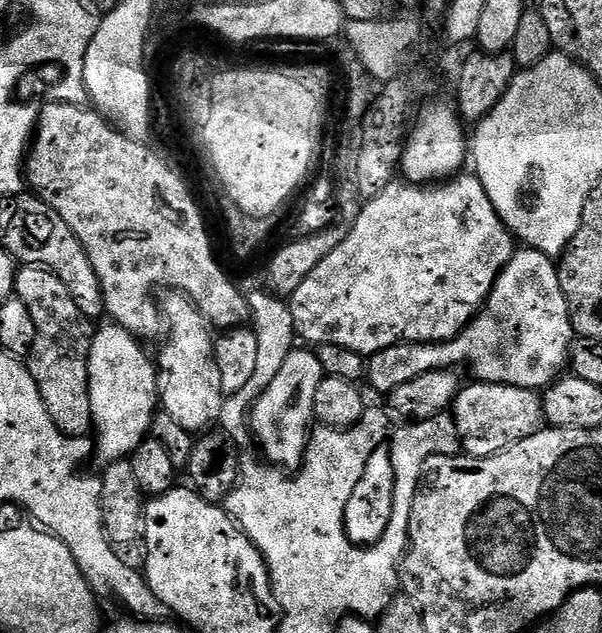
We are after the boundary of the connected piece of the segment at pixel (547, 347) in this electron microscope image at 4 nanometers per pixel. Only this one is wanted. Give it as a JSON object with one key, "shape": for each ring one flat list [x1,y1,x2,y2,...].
{"shape":[[523,247,515,251,508,266,504,266,504,270,496,278,486,303,478,309,474,319,458,335,450,340,442,340,439,344,388,346,375,356,369,357,364,368,364,380,376,391,388,394,396,390,396,386,404,386,404,382,412,382,412,378,420,378,420,374,445,368,462,370,462,367,466,367,470,368,471,374,474,375,471,377,475,381,484,384,507,384,517,388,545,390,563,375,575,339,574,325,570,323,570,307,560,286,555,261,535,248]]}

